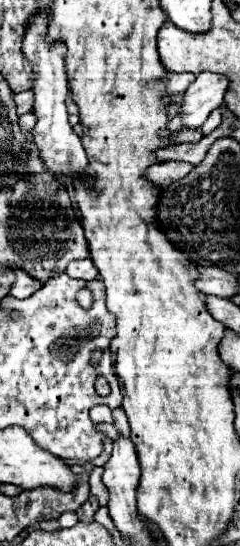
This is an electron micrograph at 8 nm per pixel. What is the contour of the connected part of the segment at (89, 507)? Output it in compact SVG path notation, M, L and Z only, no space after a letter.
M89 496L89 500L87 500L87 502L79 508L79 512L77 512L79 520L81 520L81 522L91 522L91 520L93 520L93 514L95 514L97 508L99 508L97 498L95 498L95 496Z

